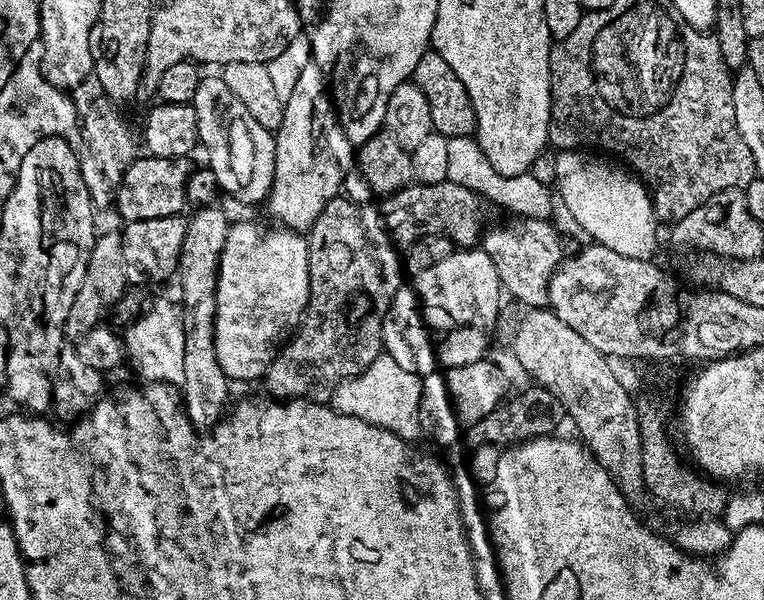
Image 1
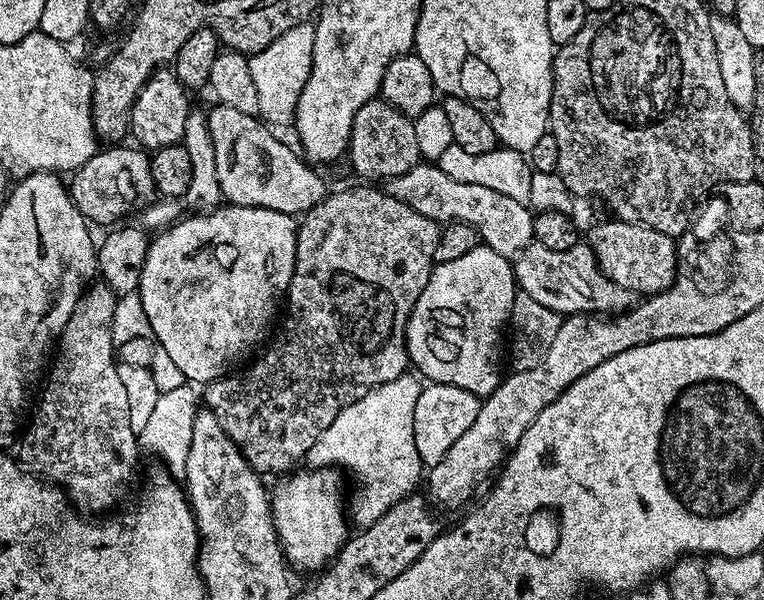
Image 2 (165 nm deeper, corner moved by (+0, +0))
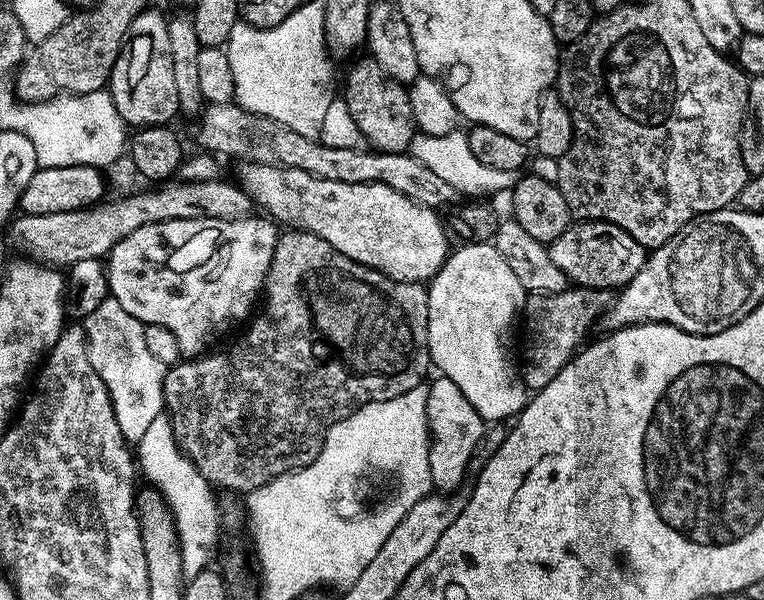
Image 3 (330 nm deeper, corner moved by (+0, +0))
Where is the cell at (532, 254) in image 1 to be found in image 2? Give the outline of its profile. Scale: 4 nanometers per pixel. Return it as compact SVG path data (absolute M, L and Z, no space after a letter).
M432 162L414 165L406 174L387 181L386 190L394 198L406 202L418 214L437 222L459 222L474 226L483 247L498 254L515 258L533 243L532 208L522 202L506 197L487 186L456 180L451 172L444 172Z

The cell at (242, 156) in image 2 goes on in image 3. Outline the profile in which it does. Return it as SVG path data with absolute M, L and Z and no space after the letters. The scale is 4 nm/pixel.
M269 164L241 165L238 183L257 209L265 208L260 210L289 229L318 234L346 258L370 266L386 278L411 284L431 281L450 255L441 217L390 186L334 182L306 174L306 170Z

